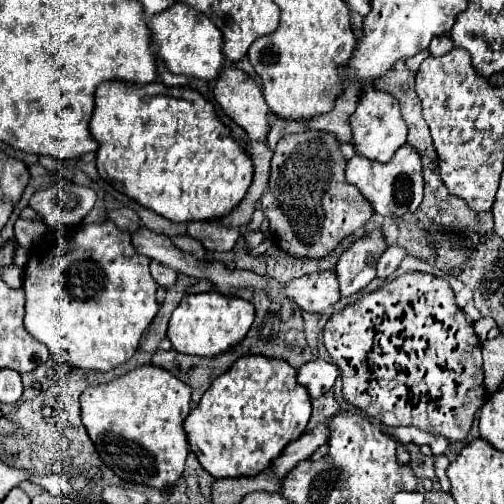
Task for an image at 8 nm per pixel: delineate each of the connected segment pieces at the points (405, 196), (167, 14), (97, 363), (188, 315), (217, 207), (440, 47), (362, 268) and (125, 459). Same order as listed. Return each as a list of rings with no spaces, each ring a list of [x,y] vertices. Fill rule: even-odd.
[[[410,144],[400,146],[388,164],[372,162],[356,154],[346,166],[346,180],[354,184],[370,200],[374,212],[382,216],[404,216],[408,212],[414,212],[422,202],[424,178],[422,178],[420,156]]]
[[[176,2],[172,8],[164,10],[164,14],[152,16],[150,30],[160,44],[160,56],[172,74],[184,74],[210,82],[222,72],[226,64],[226,58],[222,54],[224,38],[206,14],[194,10],[188,4]]]
[[[104,220],[100,224],[80,224],[70,230],[70,238],[60,244],[50,244],[48,252],[30,252],[30,260],[24,266],[26,290],[26,316],[24,326],[30,336],[42,342],[54,360],[66,362],[78,368],[112,370],[128,362],[140,346],[142,334],[160,310],[156,302],[156,282],[150,276],[150,260],[136,252],[128,232],[116,228],[114,222]],[[68,244],[68,254],[62,256]]]
[[[216,290],[188,294],[172,312],[168,326],[168,340],[176,352],[194,356],[216,356],[236,346],[254,322],[254,306],[238,296],[220,294]]]
[[[104,82],[96,90],[96,108],[90,120],[90,134],[100,144],[96,154],[98,174],[118,192],[150,208],[172,222],[198,222],[222,218],[234,210],[254,176],[254,166],[244,148],[232,138],[230,130],[218,120],[214,106],[200,92],[180,86],[168,88],[162,82],[132,86],[122,82]]]
[[[436,36],[436,38],[432,38],[432,42],[430,42],[430,54],[432,54],[432,56],[444,56],[444,54],[448,54],[452,48],[454,48],[454,46],[452,46],[450,36]]]
[[[380,230],[368,232],[364,238],[356,240],[338,260],[336,274],[340,282],[342,296],[358,294],[376,278],[376,264],[386,250],[384,234]]]
[[[146,364],[108,384],[90,386],[88,390],[84,390],[84,394],[80,396],[82,424],[104,464],[114,470],[122,480],[152,488],[166,488],[172,486],[184,472],[184,460],[188,456],[184,420],[190,414],[190,392],[190,386],[178,380],[168,370]]]

